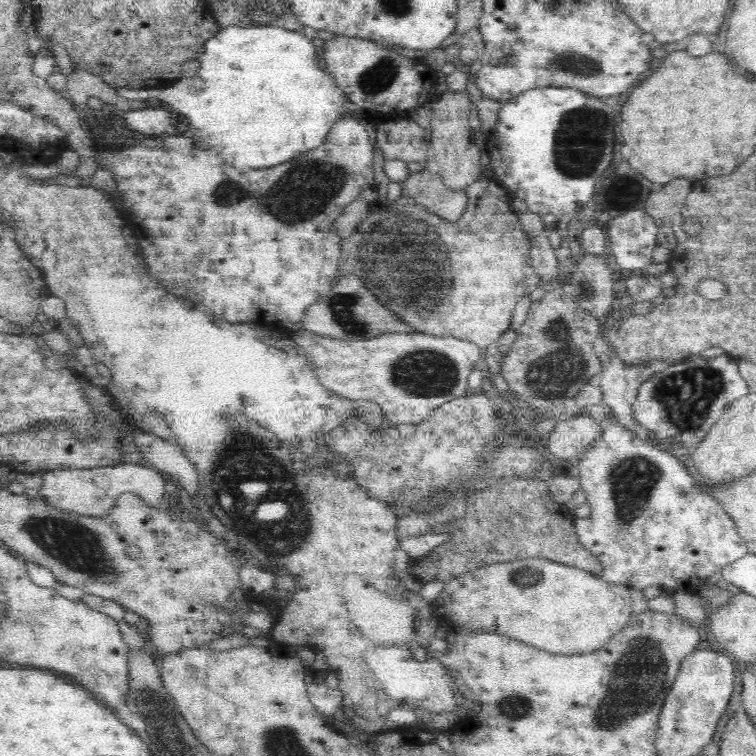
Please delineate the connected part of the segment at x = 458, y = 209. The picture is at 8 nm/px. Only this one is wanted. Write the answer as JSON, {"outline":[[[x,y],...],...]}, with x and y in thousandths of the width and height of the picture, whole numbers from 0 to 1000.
{"outline":[[[563,224],[540,231],[532,241],[530,257],[593,294],[611,287],[619,267],[615,251],[590,249],[581,229],[571,230]]]}

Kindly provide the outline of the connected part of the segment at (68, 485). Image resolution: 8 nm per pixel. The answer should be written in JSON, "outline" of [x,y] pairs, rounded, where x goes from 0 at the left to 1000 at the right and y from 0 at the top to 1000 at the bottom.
{"outline":[[[161,612],[123,620],[69,620],[57,623],[56,630],[58,639],[52,655],[79,675],[101,677],[108,683],[143,683],[153,661],[164,651],[183,655],[190,667],[204,672],[217,669],[220,657],[217,632],[209,622],[190,614]]]}

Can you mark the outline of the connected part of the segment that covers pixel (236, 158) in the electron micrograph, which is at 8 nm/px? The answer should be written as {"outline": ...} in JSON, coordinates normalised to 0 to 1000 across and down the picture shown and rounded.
{"outline":[[[302,34],[274,53],[269,62],[269,70],[262,77],[265,89],[257,101],[242,102],[222,116],[196,119],[155,115],[153,122],[164,132],[198,134],[198,130],[204,130],[213,134],[224,146],[249,159],[249,164],[266,172],[250,172],[262,180],[270,180],[275,172],[278,194],[292,204],[296,217],[313,225],[357,222],[423,193],[439,165],[455,153],[451,147],[454,128],[447,122],[443,106],[425,83],[421,85],[413,56],[397,42],[365,34]]]}

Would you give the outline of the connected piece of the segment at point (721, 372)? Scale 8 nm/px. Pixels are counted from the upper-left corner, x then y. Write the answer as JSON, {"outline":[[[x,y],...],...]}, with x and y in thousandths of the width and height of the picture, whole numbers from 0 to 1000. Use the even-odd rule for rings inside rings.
{"outline":[[[960,468],[939,476],[914,474],[885,481],[876,492],[860,496],[835,524],[836,552],[849,566],[868,574],[870,586],[886,581],[892,589],[921,593],[964,536],[992,516],[974,481]]]}

